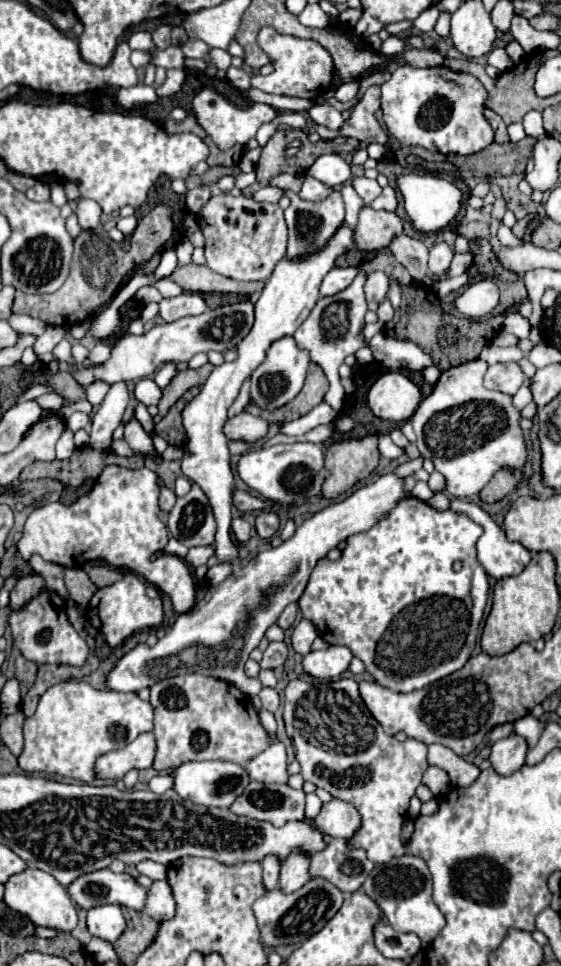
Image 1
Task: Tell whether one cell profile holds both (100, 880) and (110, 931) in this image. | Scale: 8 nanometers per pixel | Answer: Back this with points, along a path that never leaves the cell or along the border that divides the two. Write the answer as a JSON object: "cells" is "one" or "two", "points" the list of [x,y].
{"cells":"two","points":[[85,913],[88,910],[90,910],[90,908],[96,908],[96,906],[103,906],[106,904],[119,904],[121,907],[123,907]]}

